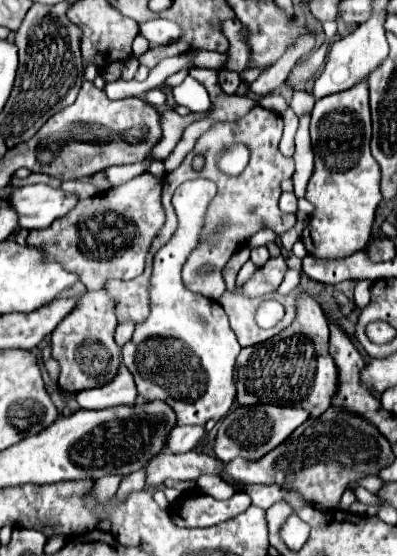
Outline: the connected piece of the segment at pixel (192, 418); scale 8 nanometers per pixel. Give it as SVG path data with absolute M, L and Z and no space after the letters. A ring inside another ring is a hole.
M208 179L184 181L172 205L178 215L178 229L174 237L156 253L154 271L150 279L150 317L136 325L130 343L122 349L124 365L134 375L138 393L144 399L162 399L178 413L178 425L206 425L210 419L222 419L234 403L234 361L240 353L228 317L212 299L192 293L182 285L182 265L188 255L200 245L204 231L204 215L216 195L216 183ZM204 317L204 327L198 321Z

